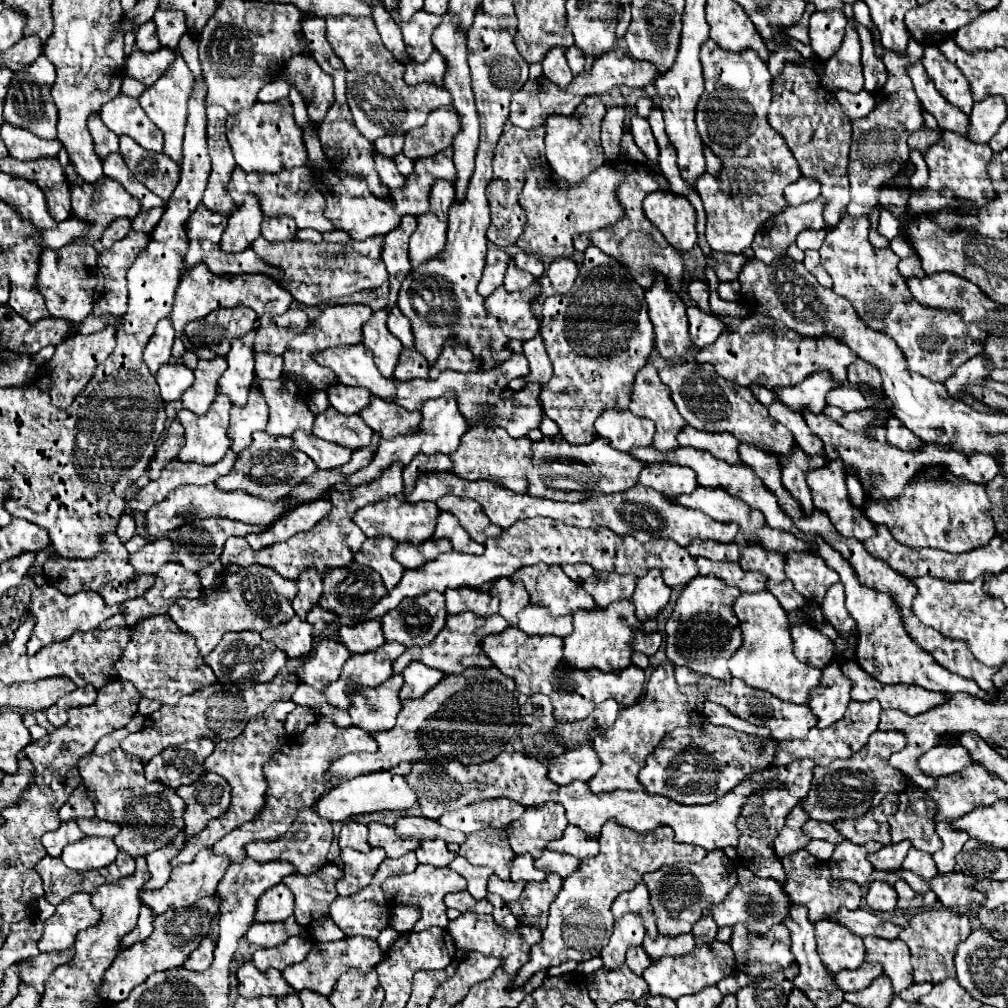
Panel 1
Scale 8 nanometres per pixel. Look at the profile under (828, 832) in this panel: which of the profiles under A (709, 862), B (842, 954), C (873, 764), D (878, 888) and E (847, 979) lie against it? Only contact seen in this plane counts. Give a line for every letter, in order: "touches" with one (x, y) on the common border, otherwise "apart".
A: apart
B: apart
C: touches (820, 820)
D: apart
E: apart

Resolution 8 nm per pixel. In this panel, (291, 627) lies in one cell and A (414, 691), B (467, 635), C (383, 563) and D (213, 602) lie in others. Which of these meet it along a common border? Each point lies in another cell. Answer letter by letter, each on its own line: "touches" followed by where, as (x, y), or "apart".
A: apart
B: apart
C: apart
D: touches (277, 625)

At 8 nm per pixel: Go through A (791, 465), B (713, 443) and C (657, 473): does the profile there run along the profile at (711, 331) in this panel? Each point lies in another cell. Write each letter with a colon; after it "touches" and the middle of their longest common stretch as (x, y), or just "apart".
A: apart
B: apart
C: apart

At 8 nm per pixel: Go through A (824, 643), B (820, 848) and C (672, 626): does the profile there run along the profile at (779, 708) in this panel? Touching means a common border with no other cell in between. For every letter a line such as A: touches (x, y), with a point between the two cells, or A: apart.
A: apart
B: apart
C: touches (710, 675)

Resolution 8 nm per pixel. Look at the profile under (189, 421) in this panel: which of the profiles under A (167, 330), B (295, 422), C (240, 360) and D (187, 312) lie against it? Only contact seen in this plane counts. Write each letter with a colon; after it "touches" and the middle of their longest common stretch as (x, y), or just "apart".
A: apart
B: apart
C: touches (227, 396)
D: apart

